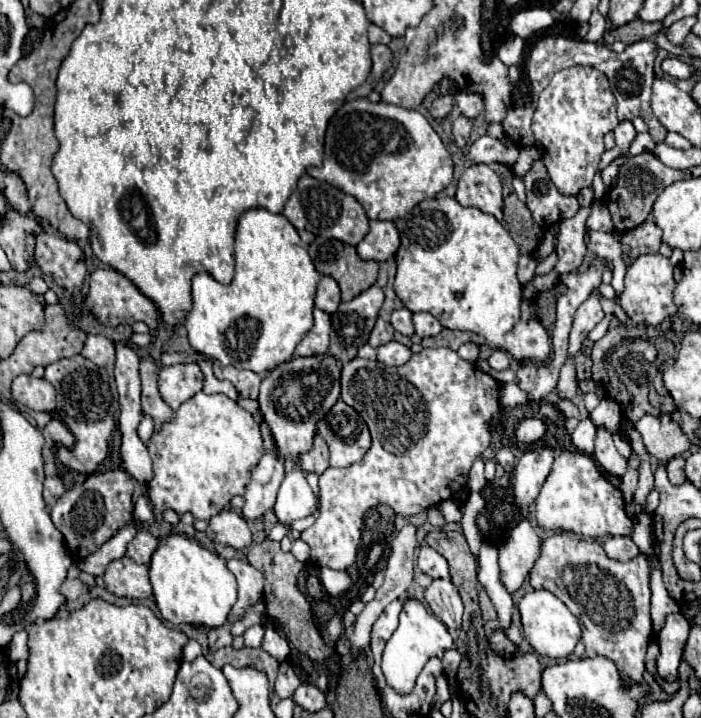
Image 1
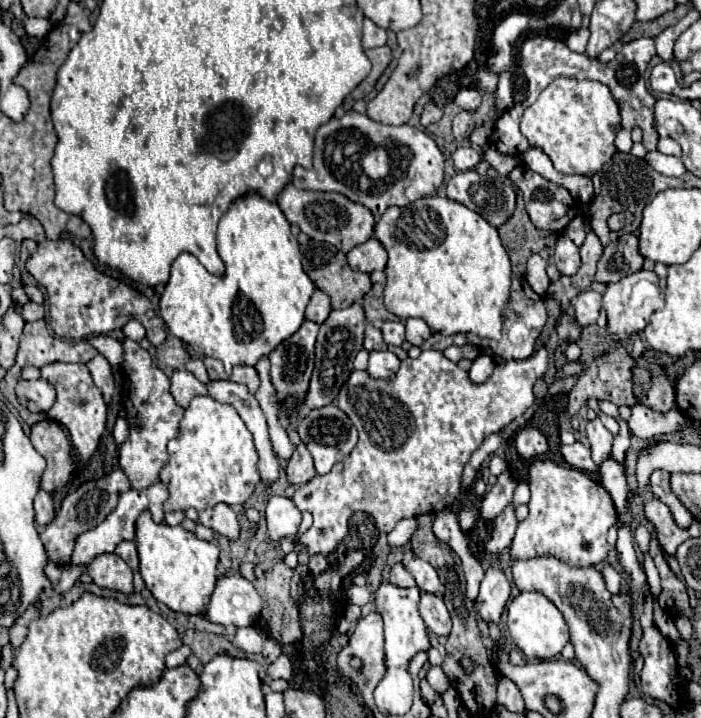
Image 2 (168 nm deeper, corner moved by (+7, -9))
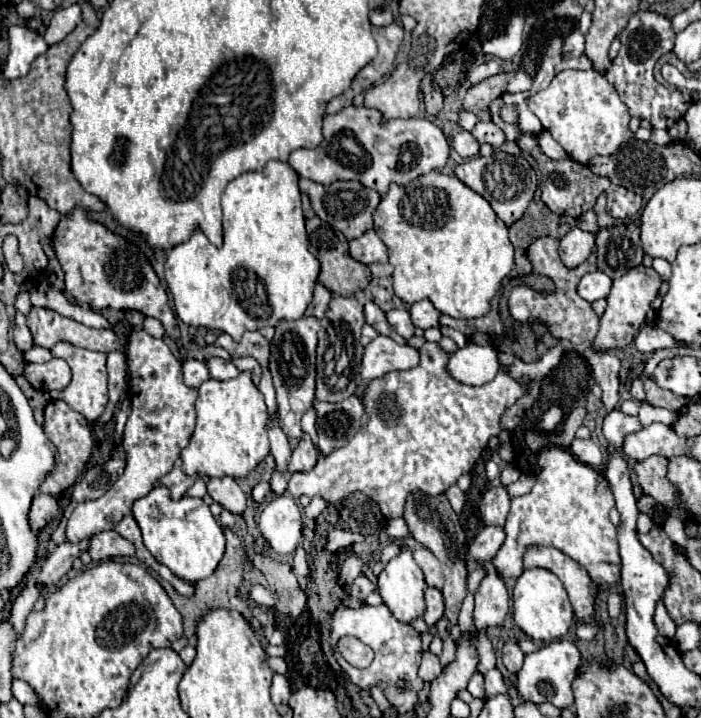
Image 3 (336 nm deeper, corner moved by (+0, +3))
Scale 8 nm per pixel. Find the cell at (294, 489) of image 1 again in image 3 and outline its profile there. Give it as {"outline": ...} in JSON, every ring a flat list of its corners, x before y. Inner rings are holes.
{"outline":[[289,494,275,496,259,518,259,530,277,554,291,554,301,538,301,508]]}

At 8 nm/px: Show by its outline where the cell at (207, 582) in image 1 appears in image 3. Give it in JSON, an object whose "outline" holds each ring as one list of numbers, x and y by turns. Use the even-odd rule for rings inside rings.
{"outline":[[163,486,153,488,147,496,135,500,133,516,143,532,143,544,159,564,165,564,175,576,185,582,199,582,211,572,225,552,225,536,219,522,209,512,209,506,201,498,171,500,169,490]]}

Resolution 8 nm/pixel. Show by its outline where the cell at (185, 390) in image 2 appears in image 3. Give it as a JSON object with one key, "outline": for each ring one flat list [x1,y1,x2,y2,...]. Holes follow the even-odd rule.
{"outline":[[193,358,183,362,183,374,185,374,185,384,191,388,199,388,205,380,211,378,207,364,201,360,193,360]]}

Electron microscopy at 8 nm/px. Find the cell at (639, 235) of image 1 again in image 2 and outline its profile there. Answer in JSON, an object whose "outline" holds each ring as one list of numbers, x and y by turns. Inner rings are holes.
{"outline":[[622,234,618,240,610,242,596,268,596,282,602,284,612,284,622,280,628,274,634,274,642,268,644,258,638,252,638,238,634,234]]}

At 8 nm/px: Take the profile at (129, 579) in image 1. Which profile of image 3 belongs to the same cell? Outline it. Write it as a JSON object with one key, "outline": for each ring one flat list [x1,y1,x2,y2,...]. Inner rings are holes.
{"outline":[[109,530,109,532,99,532,91,538,89,554,95,562,101,562,117,556,135,556,135,546,123,536,119,536,115,530]]}

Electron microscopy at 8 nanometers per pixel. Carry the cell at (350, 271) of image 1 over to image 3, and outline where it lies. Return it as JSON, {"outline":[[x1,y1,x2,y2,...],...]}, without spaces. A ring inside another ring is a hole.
{"outline":[[313,216,311,220,307,220,307,234,309,234,309,240,311,240,309,250,321,262,319,282,323,286,327,286,333,294,339,294,339,296,353,296,357,290,365,290,367,288,367,284,371,282,369,266,351,258,349,242,339,230,331,228,327,222,323,222,317,216]]}

